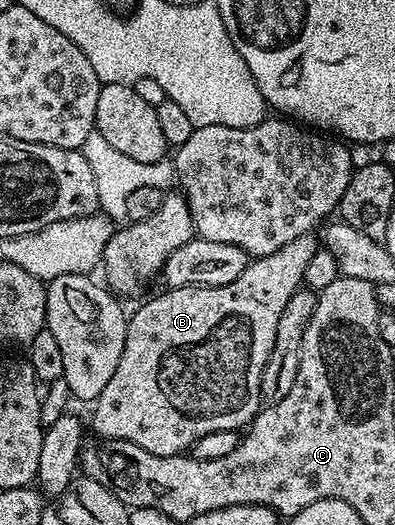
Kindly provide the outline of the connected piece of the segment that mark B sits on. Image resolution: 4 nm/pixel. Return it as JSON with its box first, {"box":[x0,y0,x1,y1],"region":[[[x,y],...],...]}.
{"box":[92,233,319,456],"region":[[[312,233],[304,234],[291,240],[291,244],[283,244],[279,252],[253,258],[231,284],[165,288],[134,314],[132,311],[125,327],[123,356],[119,356],[114,374],[92,407],[96,435],[139,444],[139,448],[147,448],[155,456],[171,456],[185,454],[208,433],[248,427],[263,406],[263,368],[275,344],[279,316],[283,316],[287,300],[302,289],[307,264],[311,264],[311,256],[319,248],[318,239],[316,242],[313,237]]]}

